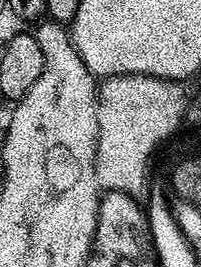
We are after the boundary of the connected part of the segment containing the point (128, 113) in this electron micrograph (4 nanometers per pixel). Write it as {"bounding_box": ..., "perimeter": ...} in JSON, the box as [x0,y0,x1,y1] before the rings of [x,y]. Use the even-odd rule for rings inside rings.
{"bounding_box":[97,75,181,196],"perimeter":[[[115,75],[100,84],[97,97],[99,137],[97,138],[97,181],[105,191],[119,191],[122,195],[140,196],[146,190],[145,174],[149,163],[154,162],[153,154],[157,140],[168,135],[181,116],[181,91],[171,87],[172,79],[156,79],[150,75]]]}

